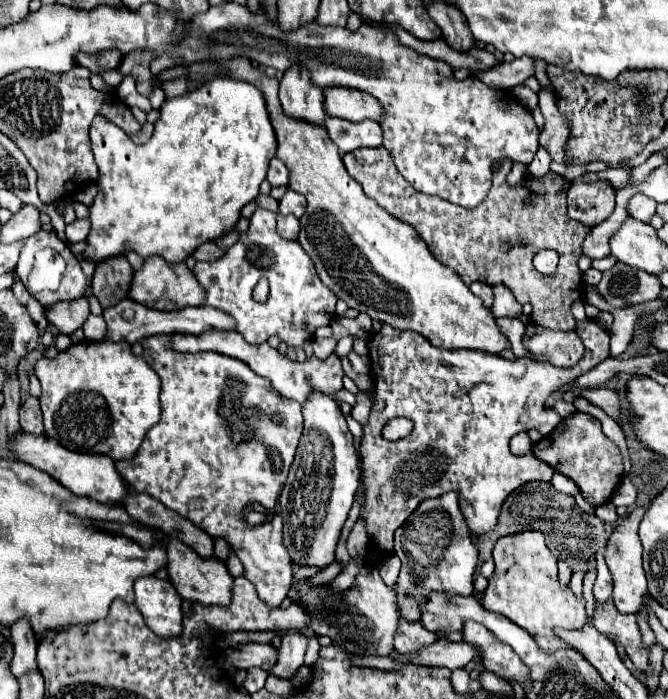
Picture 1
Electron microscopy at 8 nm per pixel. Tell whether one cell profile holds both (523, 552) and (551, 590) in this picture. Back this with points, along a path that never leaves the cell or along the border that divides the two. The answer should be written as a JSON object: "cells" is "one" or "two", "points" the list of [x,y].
{"cells":"one","points":[[545,581]]}

